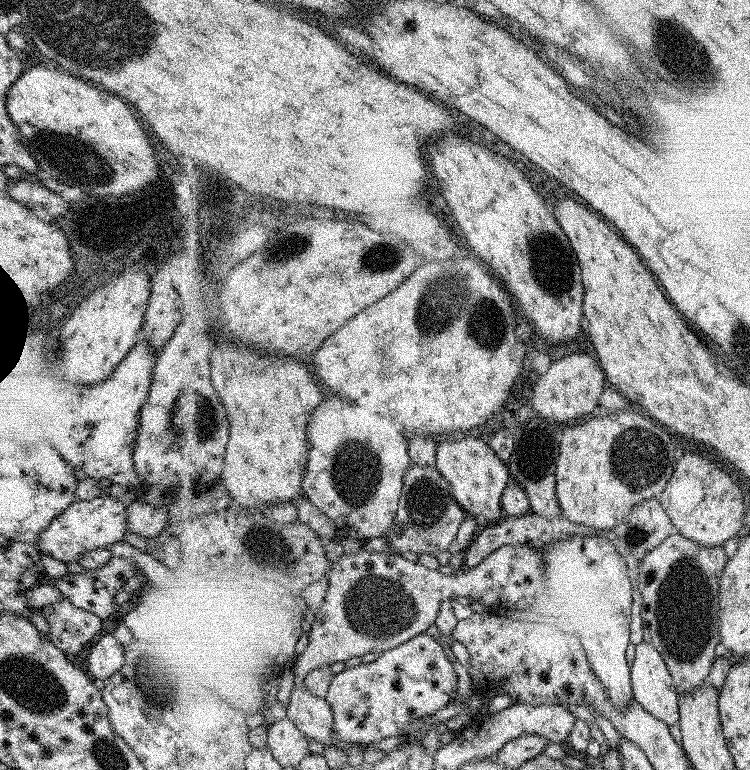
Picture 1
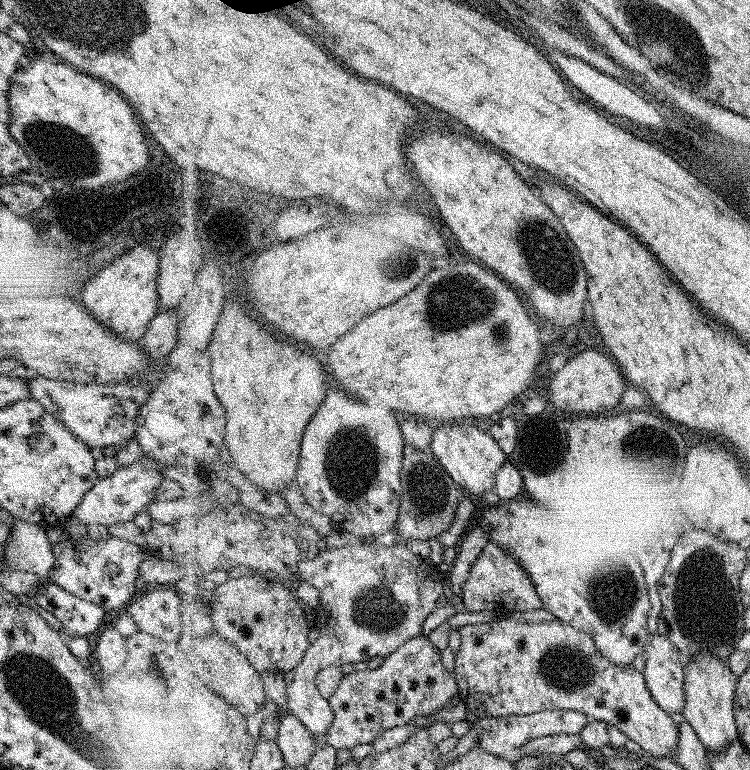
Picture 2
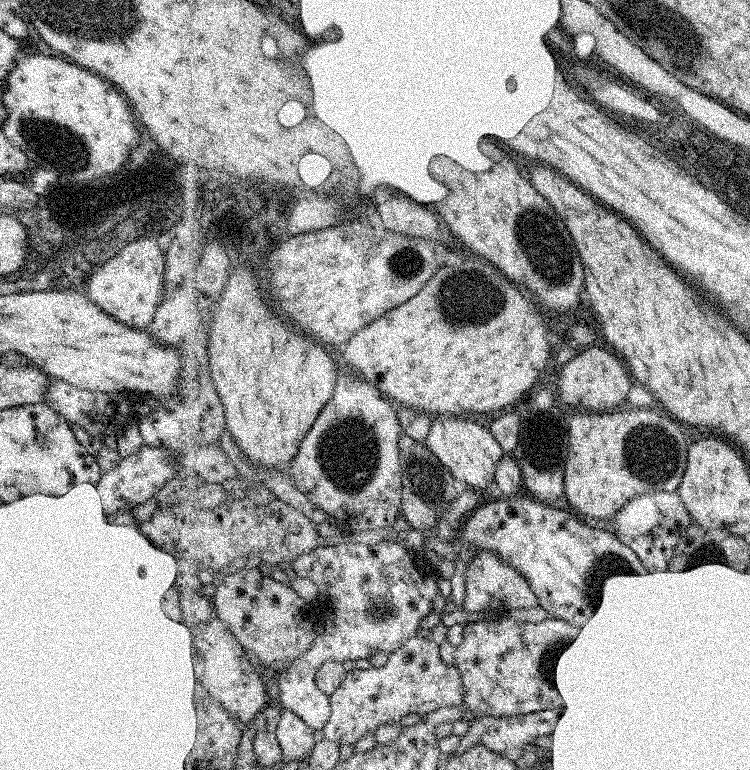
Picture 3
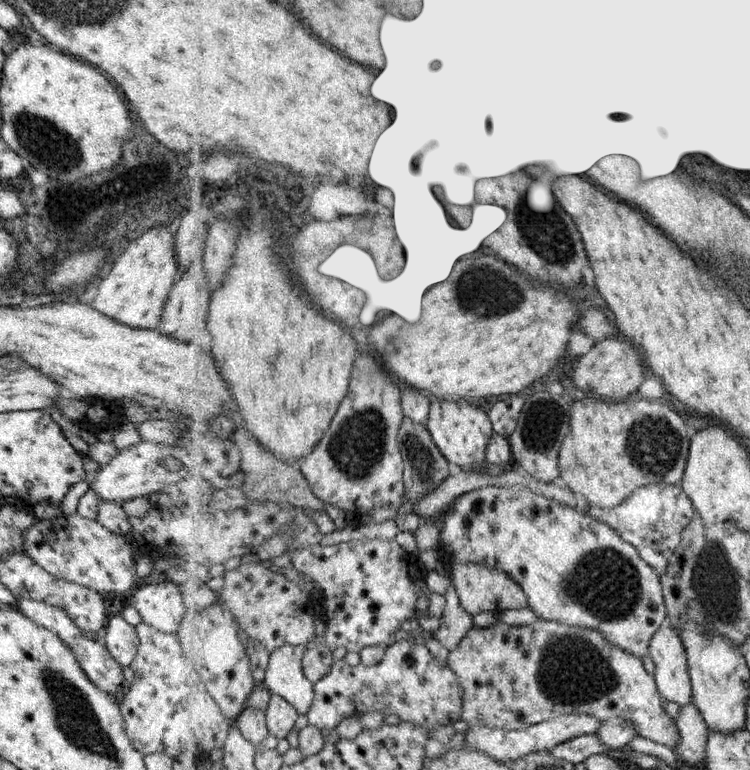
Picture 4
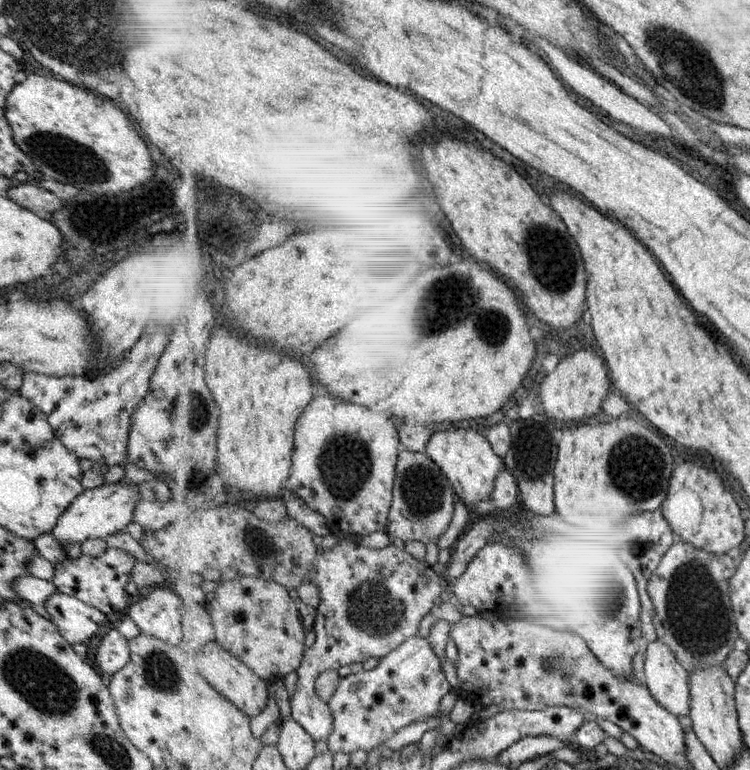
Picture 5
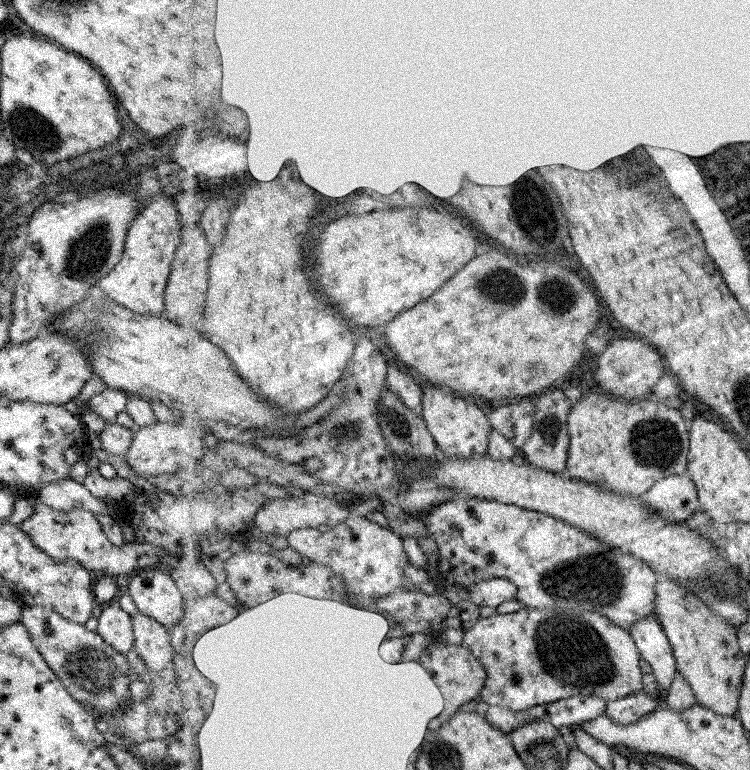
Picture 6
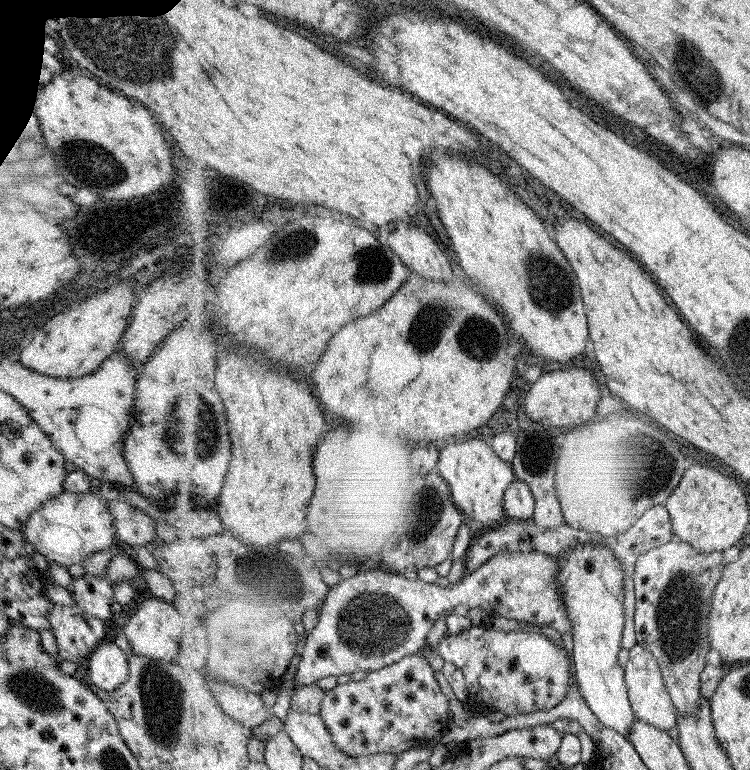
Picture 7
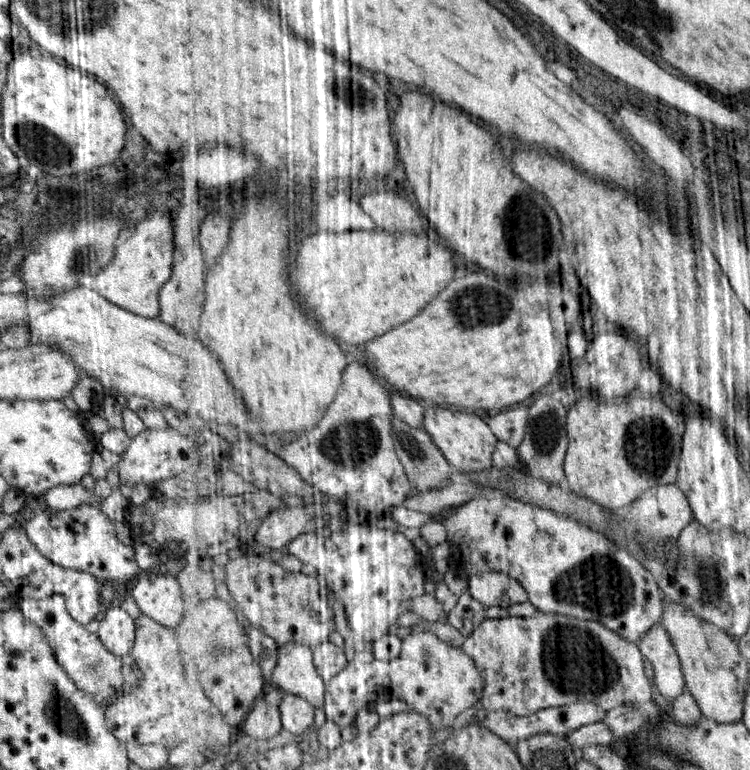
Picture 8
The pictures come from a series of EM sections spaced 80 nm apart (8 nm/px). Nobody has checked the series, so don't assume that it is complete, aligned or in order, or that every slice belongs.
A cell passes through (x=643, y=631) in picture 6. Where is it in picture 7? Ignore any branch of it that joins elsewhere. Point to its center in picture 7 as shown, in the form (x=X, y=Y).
(x=647, y=688)

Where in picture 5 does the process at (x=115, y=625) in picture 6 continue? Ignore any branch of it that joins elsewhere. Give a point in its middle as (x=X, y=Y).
(x=112, y=654)

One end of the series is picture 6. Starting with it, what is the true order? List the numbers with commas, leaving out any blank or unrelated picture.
6, 8, 4, 3, 2, 5, 1, 7

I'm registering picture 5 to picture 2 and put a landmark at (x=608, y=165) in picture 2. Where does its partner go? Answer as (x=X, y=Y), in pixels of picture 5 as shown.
(x=614, y=169)

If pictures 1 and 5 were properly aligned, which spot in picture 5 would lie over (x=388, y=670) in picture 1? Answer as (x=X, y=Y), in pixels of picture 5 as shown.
(x=384, y=679)

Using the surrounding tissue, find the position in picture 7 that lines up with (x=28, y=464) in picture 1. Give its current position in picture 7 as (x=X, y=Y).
(x=21, y=446)

